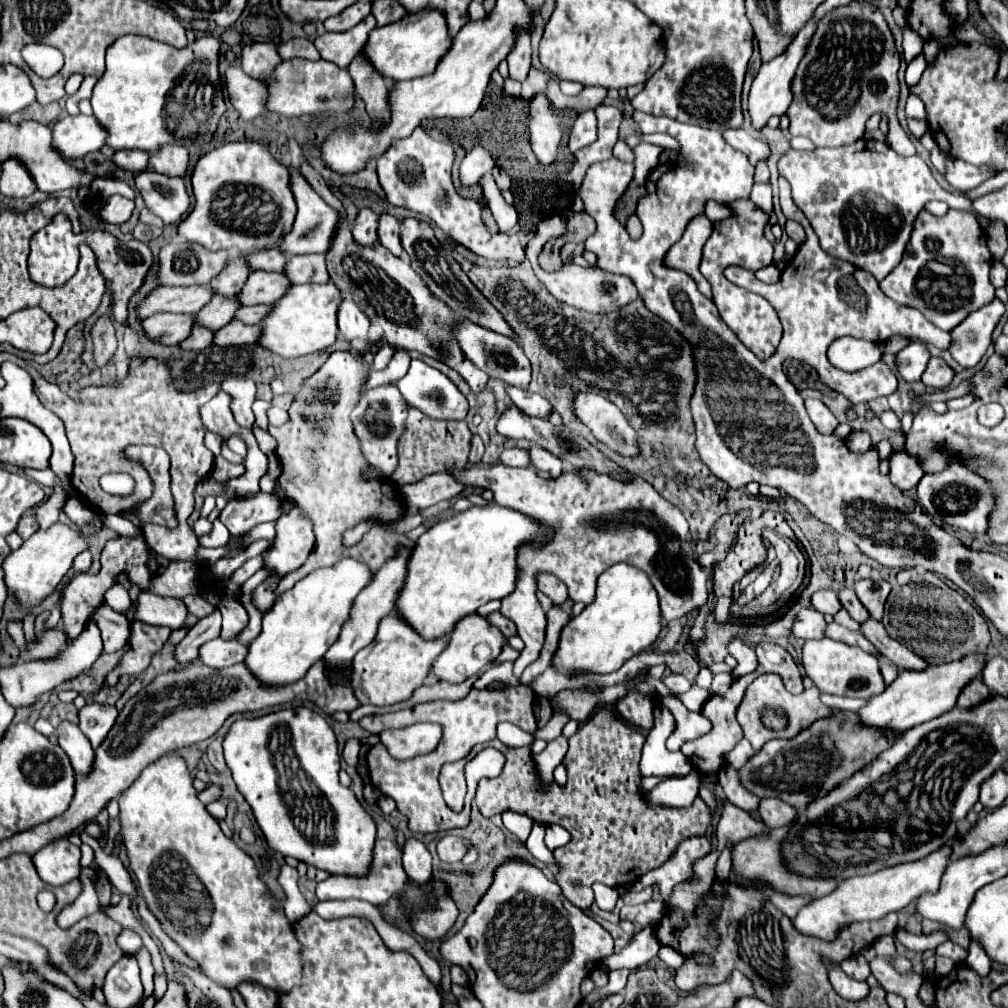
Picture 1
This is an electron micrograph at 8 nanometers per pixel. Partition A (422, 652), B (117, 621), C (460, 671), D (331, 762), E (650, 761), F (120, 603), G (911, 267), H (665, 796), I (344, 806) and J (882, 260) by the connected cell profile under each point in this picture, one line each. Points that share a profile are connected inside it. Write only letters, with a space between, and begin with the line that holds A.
A
B
C
D I
E
F
G
H
J

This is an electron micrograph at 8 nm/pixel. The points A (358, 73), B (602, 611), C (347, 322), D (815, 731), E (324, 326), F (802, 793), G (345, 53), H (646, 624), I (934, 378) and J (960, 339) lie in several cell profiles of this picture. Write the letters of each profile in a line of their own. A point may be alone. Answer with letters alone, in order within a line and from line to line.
A
B H
C
D F
E
G
I
J

